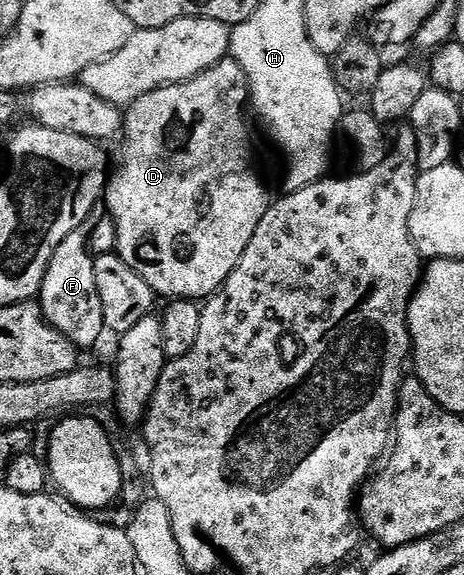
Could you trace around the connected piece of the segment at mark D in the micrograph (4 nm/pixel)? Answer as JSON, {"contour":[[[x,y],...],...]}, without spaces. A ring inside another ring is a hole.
{"contour":[[[227,58],[196,78],[152,90],[125,109],[122,149],[106,182],[104,208],[106,204],[109,219],[116,225],[116,255],[152,286],[155,297],[202,302],[219,292],[228,274],[244,258],[260,218],[268,214],[272,195],[258,169],[258,156],[246,125],[249,98],[244,70],[233,58]]]}

